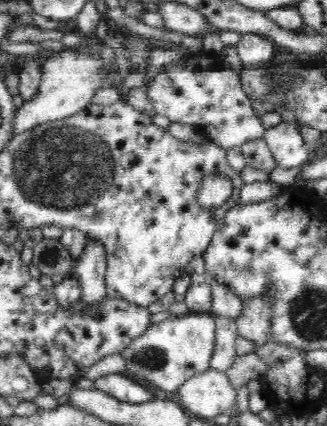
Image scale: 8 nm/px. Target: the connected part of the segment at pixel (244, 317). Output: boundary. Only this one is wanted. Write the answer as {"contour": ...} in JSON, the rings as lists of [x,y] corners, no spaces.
{"contour":[[[269,295],[261,298],[249,299],[241,308],[238,316],[238,333],[247,340],[256,342],[255,349],[263,346],[270,338],[269,304],[273,304],[273,299]]]}

